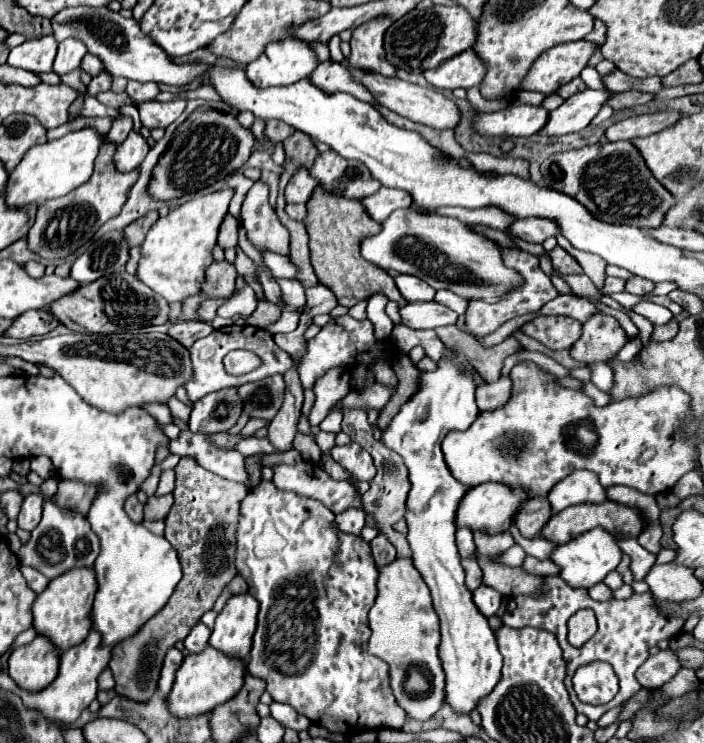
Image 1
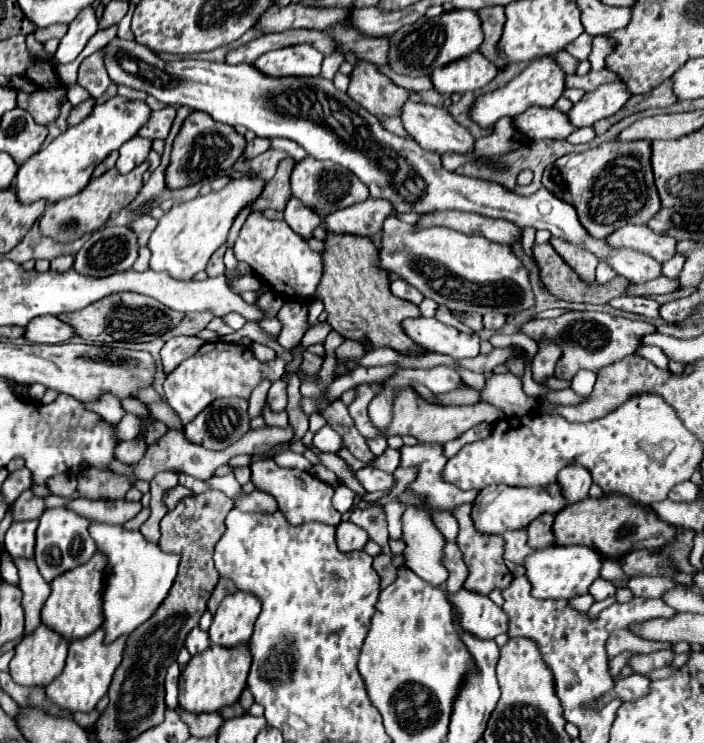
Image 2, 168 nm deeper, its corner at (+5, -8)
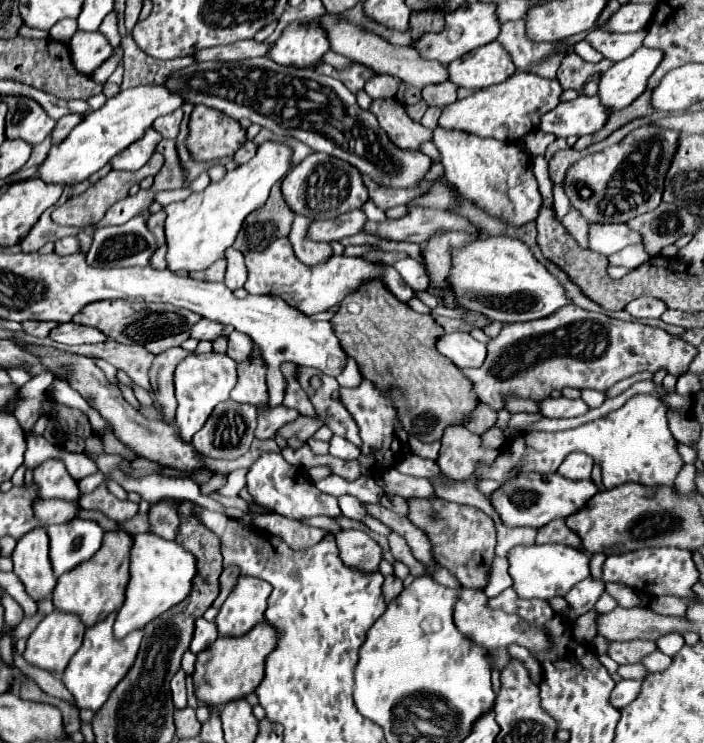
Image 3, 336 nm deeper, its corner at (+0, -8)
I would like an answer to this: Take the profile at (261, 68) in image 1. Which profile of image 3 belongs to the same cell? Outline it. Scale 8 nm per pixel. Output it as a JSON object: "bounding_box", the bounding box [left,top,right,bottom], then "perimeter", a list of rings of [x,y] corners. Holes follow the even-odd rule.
{"bounding_box":[269,23,329,67],"perimeter":[[[315,23],[289,25],[273,43],[269,59],[285,67],[317,67],[329,51],[329,41],[323,27]]]}

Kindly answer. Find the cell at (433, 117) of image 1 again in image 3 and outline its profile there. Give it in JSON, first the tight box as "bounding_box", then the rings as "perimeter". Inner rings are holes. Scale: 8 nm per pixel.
{"bounding_box":[433,127,541,225],"perimeter":[[[443,127],[433,129],[433,143],[441,153],[445,179],[457,187],[463,197],[475,201],[491,215],[503,217],[509,225],[523,225],[537,219],[541,193],[533,175],[531,157],[523,153],[515,143],[473,137],[465,131],[445,131]]]}

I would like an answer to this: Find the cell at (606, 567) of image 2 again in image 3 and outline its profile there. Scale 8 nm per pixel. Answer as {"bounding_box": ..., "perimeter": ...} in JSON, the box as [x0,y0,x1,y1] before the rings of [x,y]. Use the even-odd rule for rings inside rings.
{"bounding_box":[589,553,607,579],"perimeter":[[[595,553],[595,555],[591,557],[589,567],[591,567],[591,577],[593,577],[593,579],[601,579],[601,565],[605,563],[605,559],[607,559],[605,553]]]}

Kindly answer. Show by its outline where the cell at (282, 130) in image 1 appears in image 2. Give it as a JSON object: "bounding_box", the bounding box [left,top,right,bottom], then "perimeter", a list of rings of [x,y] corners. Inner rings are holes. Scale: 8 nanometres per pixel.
{"bounding_box":[244,137,270,161],"perimeter":[[[254,137],[252,141],[248,141],[248,143],[246,143],[246,149],[244,149],[244,159],[246,159],[246,161],[250,161],[250,159],[254,159],[256,155],[264,153],[268,147],[270,147],[270,141],[268,141],[268,139]]]}

